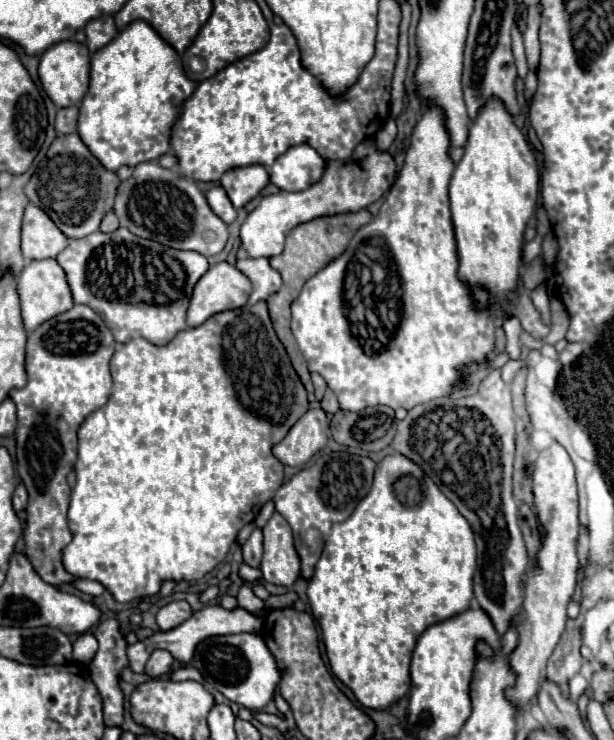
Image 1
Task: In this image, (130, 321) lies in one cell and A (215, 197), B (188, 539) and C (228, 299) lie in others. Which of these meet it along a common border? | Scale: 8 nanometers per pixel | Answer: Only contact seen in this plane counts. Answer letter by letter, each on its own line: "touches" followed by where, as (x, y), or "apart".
A: apart
B: touches (149, 340)
C: touches (192, 292)

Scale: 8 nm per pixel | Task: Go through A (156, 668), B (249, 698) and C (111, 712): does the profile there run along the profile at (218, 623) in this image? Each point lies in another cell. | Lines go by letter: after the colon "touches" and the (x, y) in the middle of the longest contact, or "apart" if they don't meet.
A: touches (154, 650)
B: touches (221, 634)
C: touches (127, 656)

